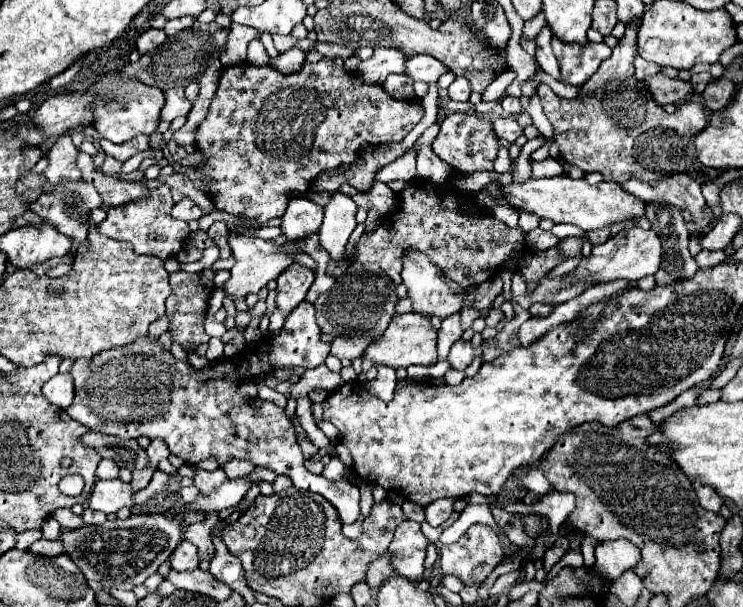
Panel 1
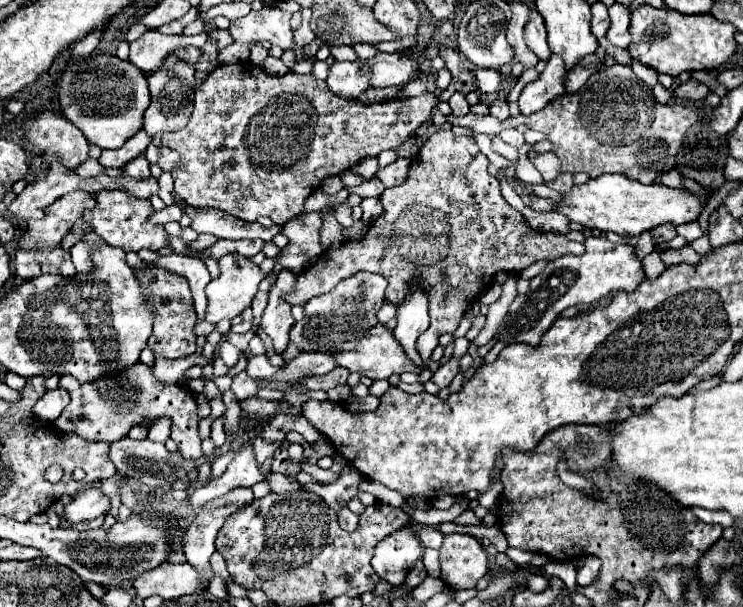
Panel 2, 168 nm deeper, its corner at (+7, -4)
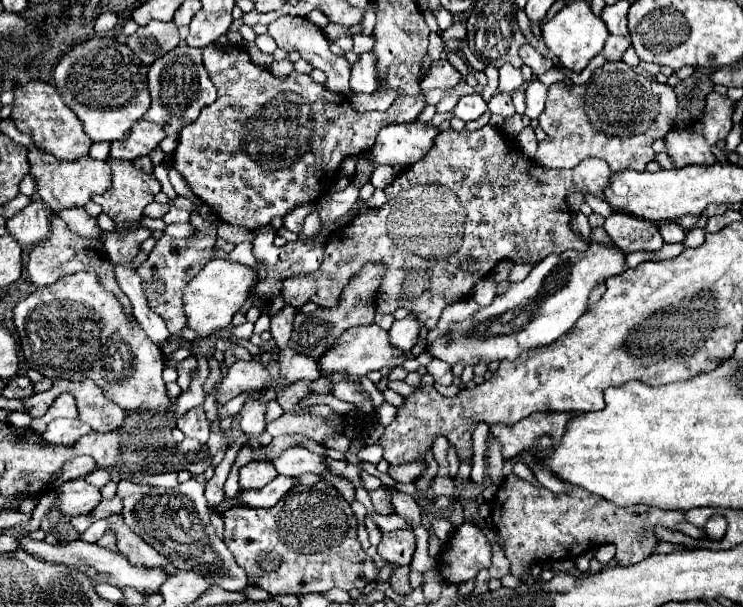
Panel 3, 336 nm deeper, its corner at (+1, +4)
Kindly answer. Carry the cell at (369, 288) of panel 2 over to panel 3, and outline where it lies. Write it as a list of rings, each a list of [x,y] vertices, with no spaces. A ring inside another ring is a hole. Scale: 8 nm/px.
[[[368,262],[362,272],[358,276],[354,276],[350,280],[350,284],[344,288],[342,296],[340,296],[340,304],[334,308],[318,308],[314,314],[304,314],[298,312],[296,322],[294,322],[294,330],[292,330],[292,348],[300,354],[306,354],[310,358],[320,358],[332,344],[336,344],[340,340],[340,334],[346,332],[352,326],[362,326],[362,324],[372,324],[374,322],[374,302],[376,302],[376,292],[380,288],[384,276],[384,266],[380,264],[372,264]]]

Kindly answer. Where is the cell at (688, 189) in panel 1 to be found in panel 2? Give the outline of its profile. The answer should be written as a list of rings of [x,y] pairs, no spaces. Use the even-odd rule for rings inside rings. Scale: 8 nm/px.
[[[698,220],[688,222],[688,224],[682,224],[682,226],[676,226],[676,232],[680,236],[684,236],[688,242],[692,242],[692,240],[696,240],[696,238],[700,238],[704,234],[702,228],[700,228],[700,224],[698,224]]]

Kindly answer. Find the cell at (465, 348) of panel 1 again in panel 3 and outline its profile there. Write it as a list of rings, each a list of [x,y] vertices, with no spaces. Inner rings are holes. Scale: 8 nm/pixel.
[[[432,360],[428,366],[426,366],[426,372],[442,386],[450,386],[452,384],[452,368],[446,364],[446,362],[440,362],[440,360]]]

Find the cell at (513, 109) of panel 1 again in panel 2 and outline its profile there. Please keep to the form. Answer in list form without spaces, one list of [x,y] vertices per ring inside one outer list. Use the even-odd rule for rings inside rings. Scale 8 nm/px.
[[[496,100],[496,102],[492,102],[492,104],[490,104],[490,114],[492,114],[494,118],[498,118],[498,120],[506,120],[506,118],[510,116],[506,100]]]

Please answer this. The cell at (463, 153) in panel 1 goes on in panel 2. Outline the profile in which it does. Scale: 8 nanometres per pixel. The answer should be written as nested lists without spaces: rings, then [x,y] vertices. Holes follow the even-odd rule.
[[[440,128],[422,146],[412,160],[408,178],[394,188],[386,188],[380,196],[384,206],[382,216],[370,226],[362,240],[344,242],[338,250],[322,254],[310,270],[298,274],[296,288],[286,296],[290,304],[304,306],[310,298],[330,292],[340,280],[366,270],[382,274],[388,280],[386,298],[398,304],[412,286],[420,286],[430,296],[430,328],[418,338],[416,350],[424,360],[438,346],[438,338],[446,332],[456,332],[466,308],[488,288],[496,272],[522,272],[536,260],[556,260],[566,254],[582,254],[584,244],[568,240],[564,234],[540,234],[528,226],[524,216],[514,210],[500,194],[498,180],[488,174],[488,158],[480,154],[470,136],[456,136],[452,130]]]

